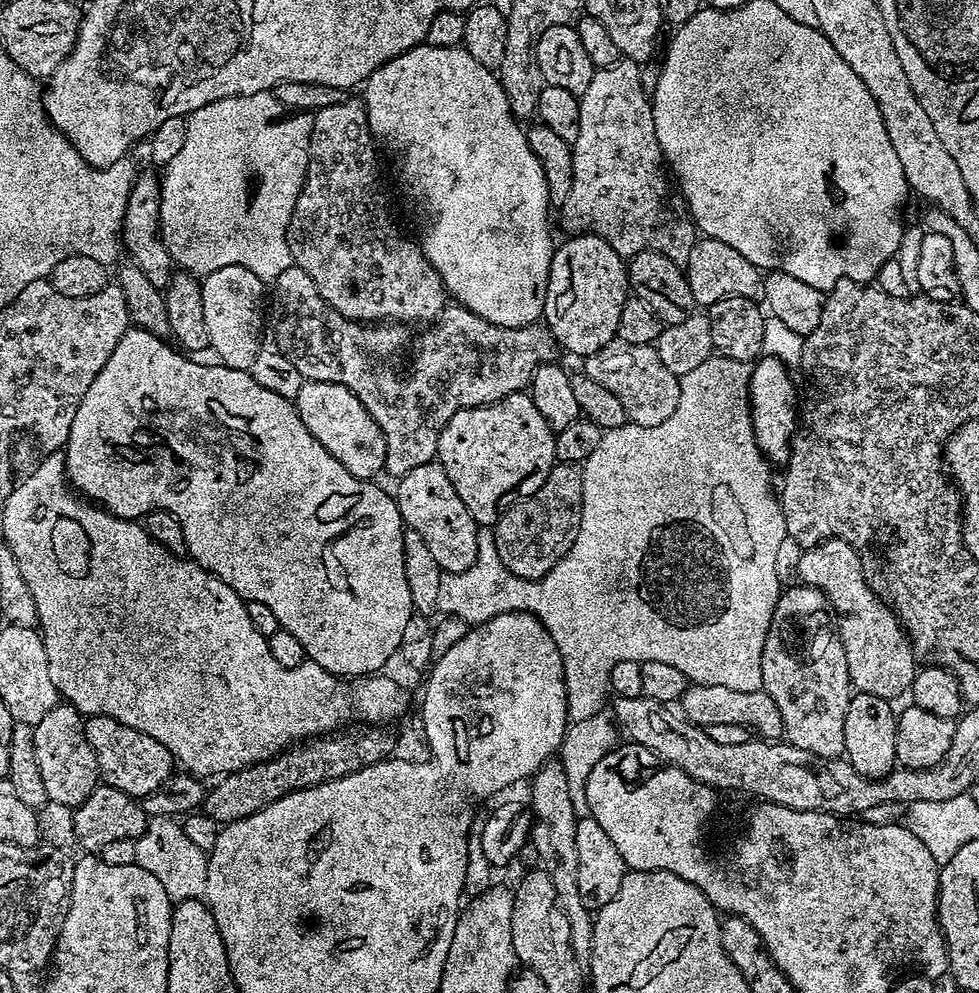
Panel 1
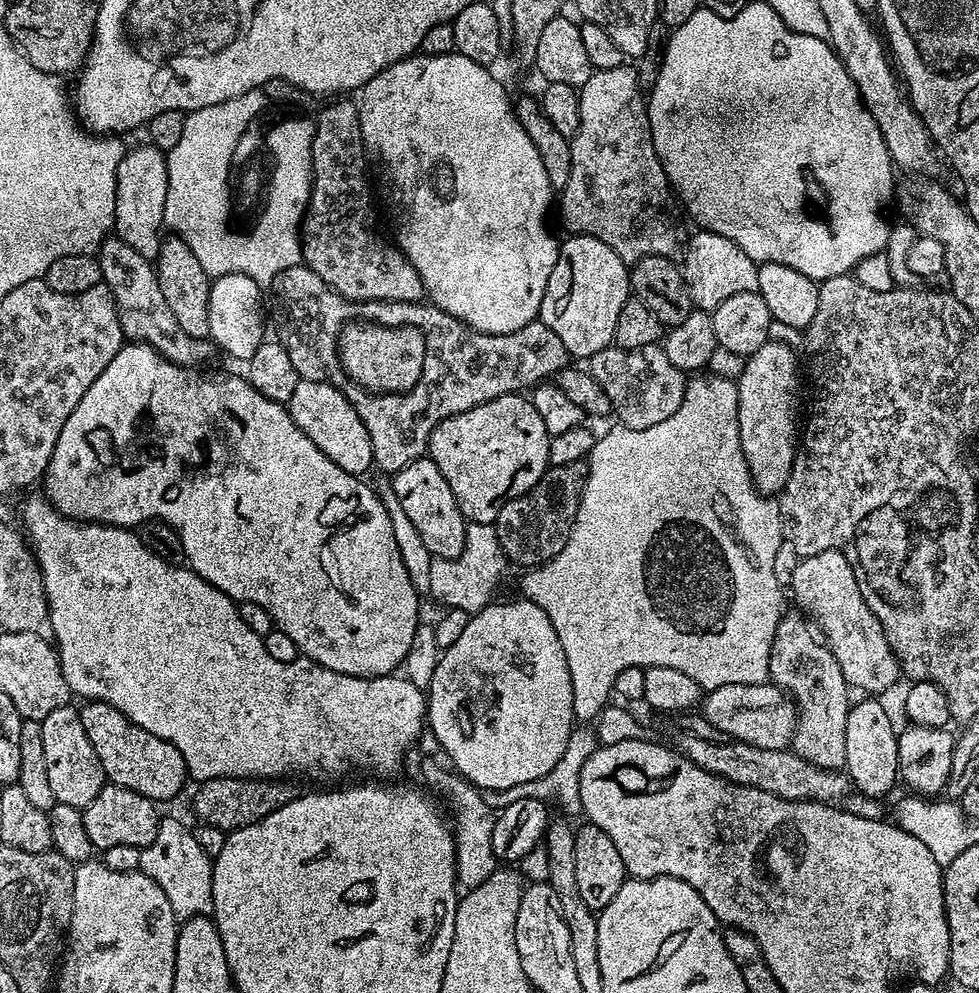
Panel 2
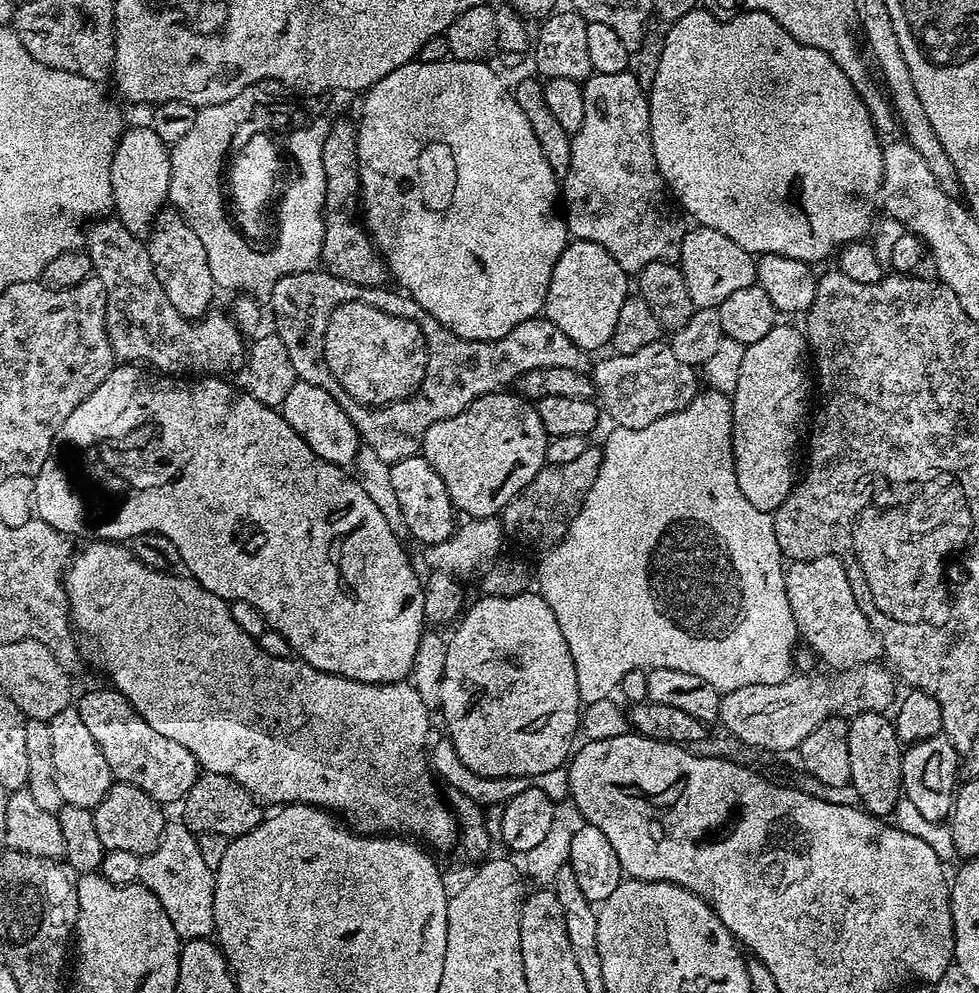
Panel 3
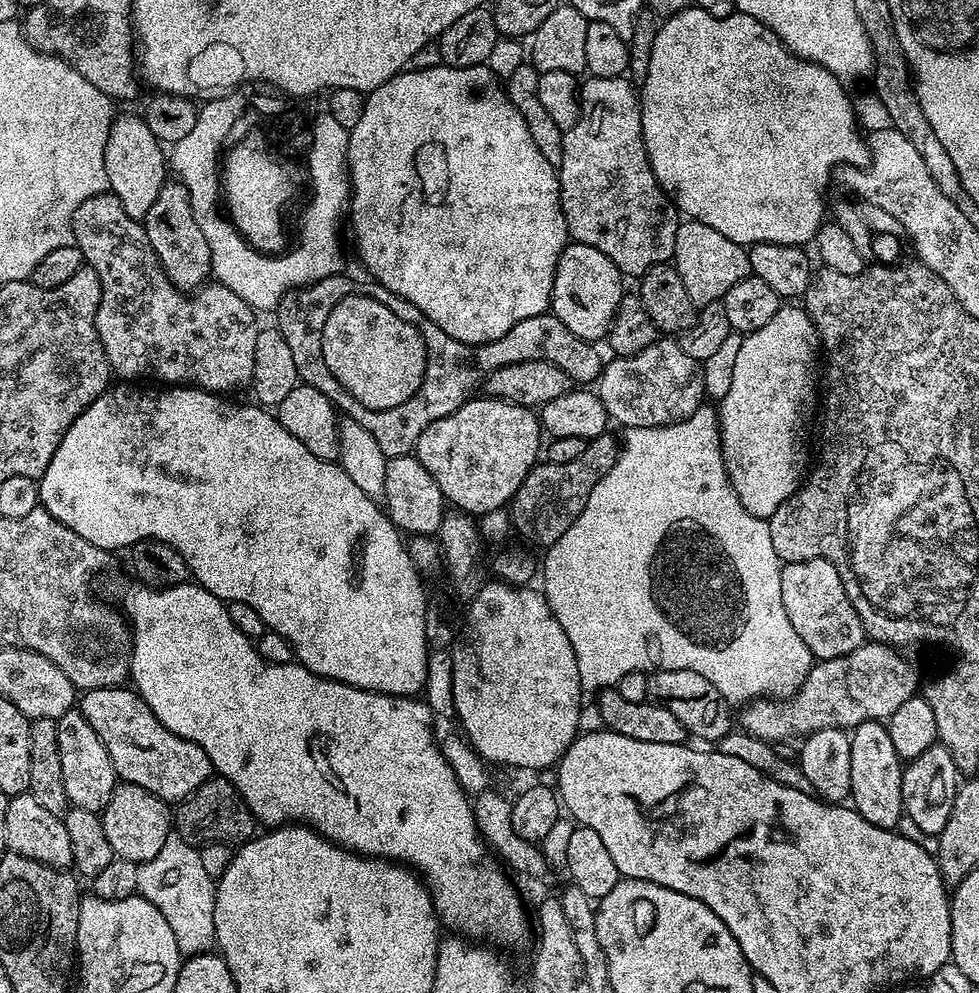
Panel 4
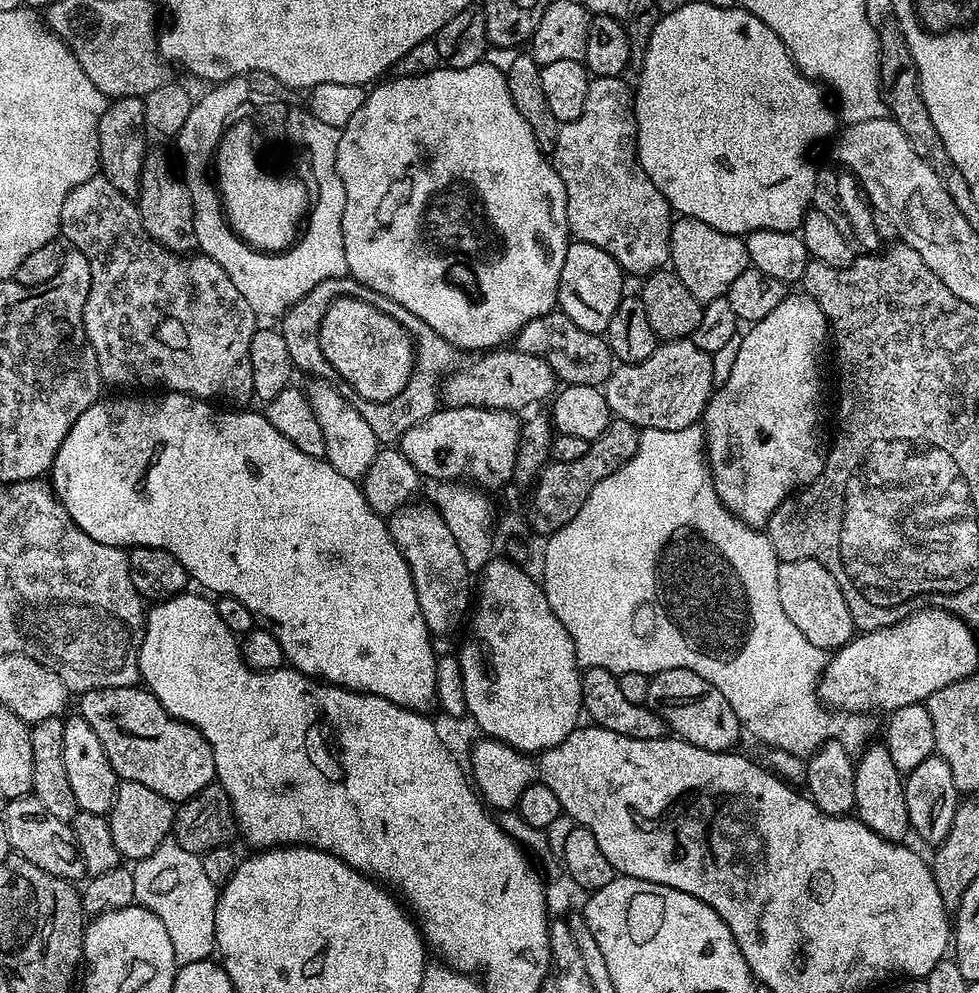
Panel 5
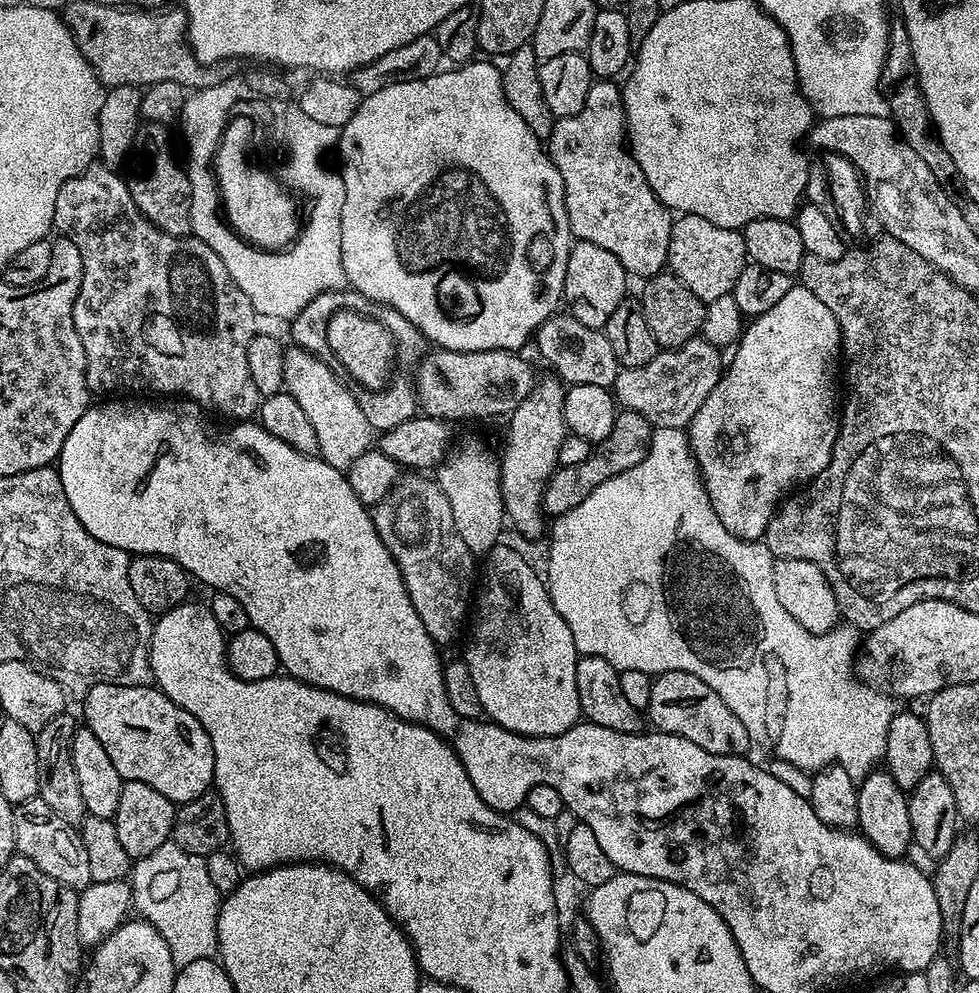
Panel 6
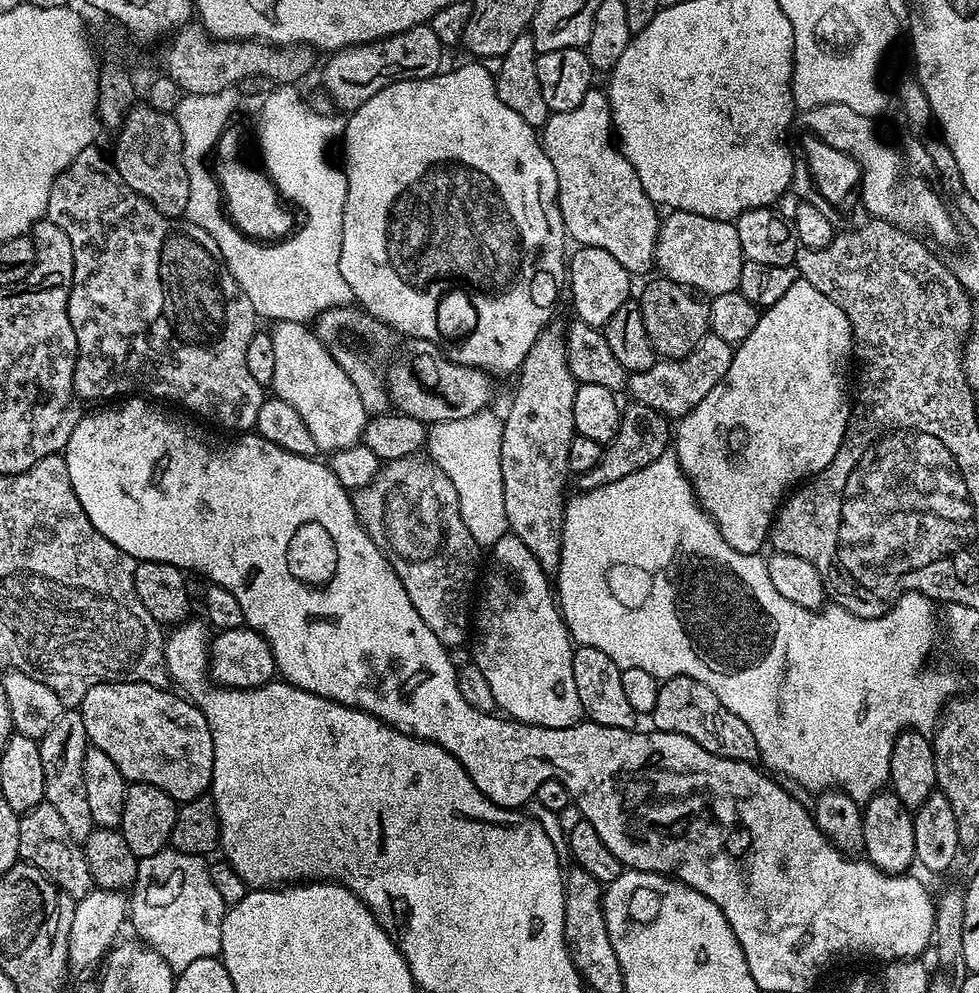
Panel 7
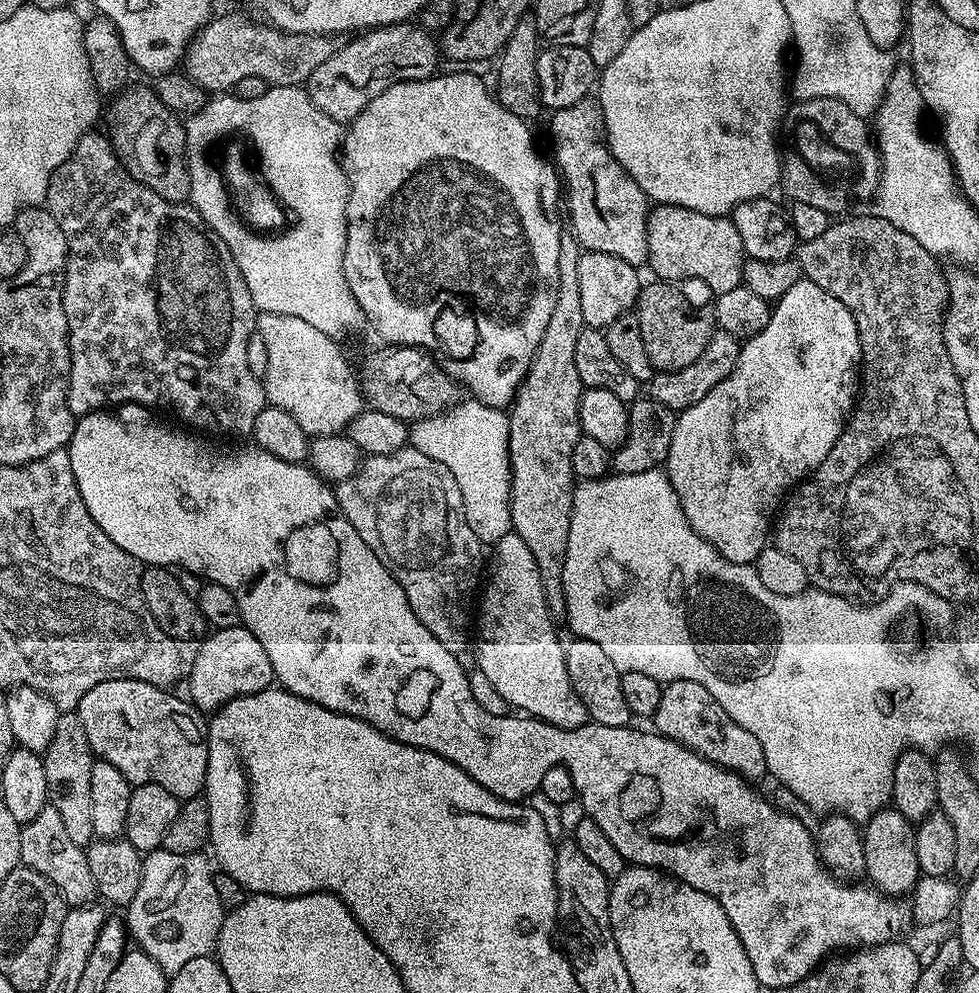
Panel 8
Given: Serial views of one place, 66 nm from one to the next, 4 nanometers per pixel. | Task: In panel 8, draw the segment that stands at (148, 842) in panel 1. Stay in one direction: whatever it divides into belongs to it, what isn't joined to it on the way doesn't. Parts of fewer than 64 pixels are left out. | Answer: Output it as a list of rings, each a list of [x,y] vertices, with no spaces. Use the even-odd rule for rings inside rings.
[[[163,850],[149,852],[144,856],[142,882],[138,885],[138,894],[134,894],[132,901],[126,906],[126,927],[131,939],[136,940],[139,947],[165,974],[182,970],[190,958],[212,956],[216,951],[216,939],[226,915],[224,903],[218,898],[218,890],[214,890],[213,865],[208,865],[207,855],[195,852],[194,854],[170,854]]]

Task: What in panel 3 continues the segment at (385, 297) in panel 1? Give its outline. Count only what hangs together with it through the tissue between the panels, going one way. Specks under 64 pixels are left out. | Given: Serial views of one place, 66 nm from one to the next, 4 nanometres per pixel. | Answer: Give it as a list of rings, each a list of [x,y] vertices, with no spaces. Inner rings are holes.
[[[332,120],[326,142],[322,146],[322,166],[326,170],[326,202],[324,203],[324,237],[322,264],[334,276],[352,284],[374,288],[385,283],[390,273],[375,242],[364,227],[358,205],[362,200],[360,170],[356,157],[357,125],[348,120]]]

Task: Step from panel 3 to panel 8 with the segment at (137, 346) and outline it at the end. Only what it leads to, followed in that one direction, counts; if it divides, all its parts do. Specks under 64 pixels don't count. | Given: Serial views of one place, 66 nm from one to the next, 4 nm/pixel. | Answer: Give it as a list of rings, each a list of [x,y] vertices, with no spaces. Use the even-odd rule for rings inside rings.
[[[99,131],[87,132],[78,142],[78,146],[52,172],[46,207],[48,213],[62,226],[62,234],[66,234],[68,243],[68,261],[64,271],[64,313],[68,327],[68,349],[70,349],[70,378],[68,379],[68,405],[73,416],[79,418],[88,412],[98,412],[109,406],[122,404],[143,404],[153,410],[165,408],[173,412],[180,420],[185,420],[193,429],[207,432],[218,432],[228,436],[251,435],[254,418],[262,414],[266,407],[264,385],[261,377],[250,374],[250,366],[246,366],[246,342],[256,332],[258,310],[250,298],[250,290],[222,238],[210,230],[210,226],[193,208],[191,203],[175,204],[163,200],[154,190],[137,182],[127,172],[116,157],[111,139],[107,135],[99,136]]]

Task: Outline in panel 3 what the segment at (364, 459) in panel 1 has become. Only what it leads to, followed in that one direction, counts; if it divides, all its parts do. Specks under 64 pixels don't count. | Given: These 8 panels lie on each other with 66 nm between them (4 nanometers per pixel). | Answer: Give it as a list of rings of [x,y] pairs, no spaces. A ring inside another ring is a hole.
[[[297,379],[296,385],[288,391],[284,401],[280,403],[278,411],[294,430],[294,434],[298,434],[298,438],[302,438],[302,442],[306,442],[306,446],[310,446],[310,450],[318,454],[318,458],[343,469],[355,465],[362,447],[360,431],[354,426],[346,410],[342,410],[342,406],[330,394],[326,394],[326,390]]]

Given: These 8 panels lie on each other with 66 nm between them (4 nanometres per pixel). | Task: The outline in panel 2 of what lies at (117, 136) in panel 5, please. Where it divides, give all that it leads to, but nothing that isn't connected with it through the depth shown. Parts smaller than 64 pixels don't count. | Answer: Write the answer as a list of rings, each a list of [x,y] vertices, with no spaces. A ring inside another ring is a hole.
[[[145,142],[145,144],[140,144],[137,148],[129,147],[125,151],[122,162],[118,162],[118,170],[116,171],[116,205],[114,206],[114,236],[115,239],[126,242],[126,246],[132,247],[134,250],[138,250],[138,254],[142,254],[142,258],[146,258],[150,261],[155,261],[156,255],[160,253],[160,242],[162,239],[162,233],[160,233],[160,228],[165,227],[164,223],[164,211],[166,210],[166,190],[168,189],[168,157],[163,151],[156,147],[155,144],[151,142]]]

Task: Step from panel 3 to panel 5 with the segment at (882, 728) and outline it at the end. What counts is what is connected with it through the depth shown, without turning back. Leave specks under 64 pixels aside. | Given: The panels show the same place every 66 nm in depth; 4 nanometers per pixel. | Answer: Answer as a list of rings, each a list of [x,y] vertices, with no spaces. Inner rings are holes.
[[[883,742],[869,743],[859,753],[855,766],[855,819],[870,826],[870,830],[874,830],[874,834],[882,838],[897,842],[903,841],[904,835],[909,835],[910,832],[906,814],[906,798],[904,797],[904,776],[898,770],[898,766],[894,766],[894,758],[890,758],[890,750]]]

